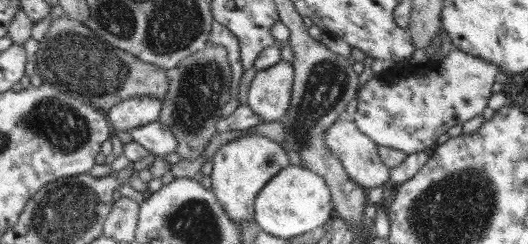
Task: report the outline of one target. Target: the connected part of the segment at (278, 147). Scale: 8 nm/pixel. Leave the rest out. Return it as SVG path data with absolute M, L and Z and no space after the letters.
M259 133L235 138L222 145L211 158L214 168L212 178L212 193L228 218L236 223L255 221L255 200L257 194L274 175L290 165L288 154L281 143L262 136Z

